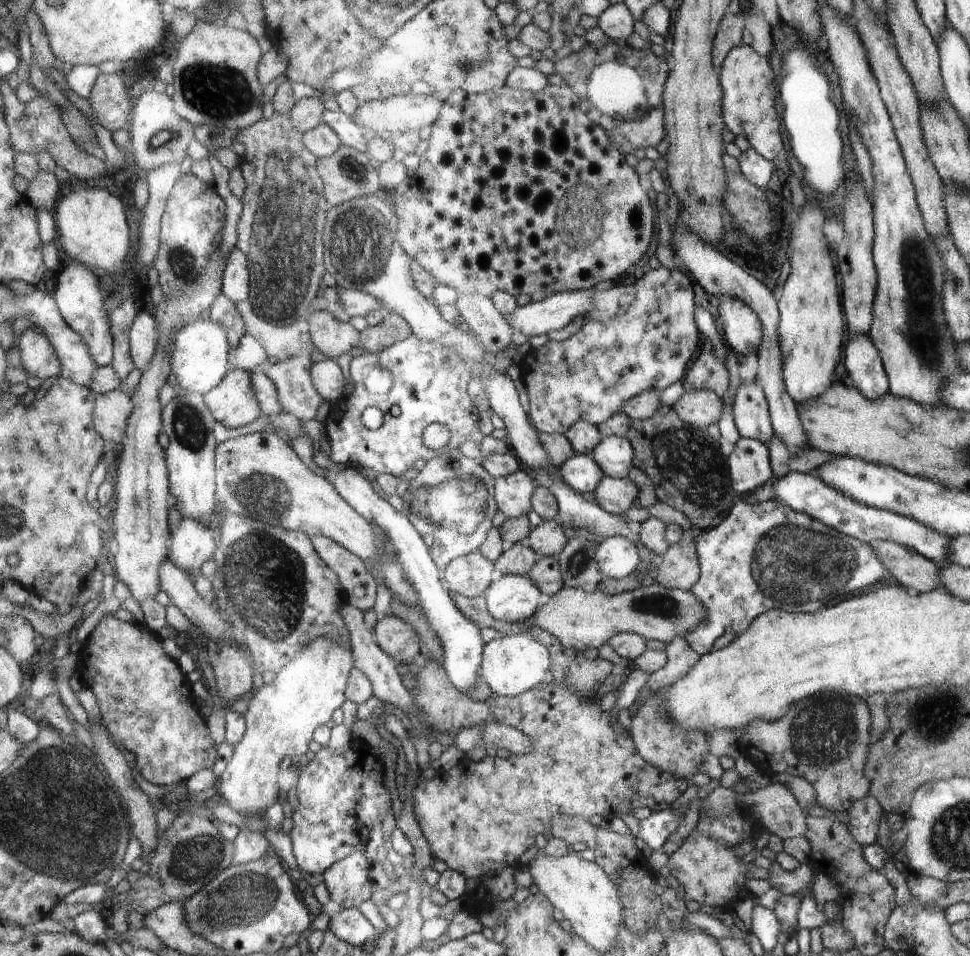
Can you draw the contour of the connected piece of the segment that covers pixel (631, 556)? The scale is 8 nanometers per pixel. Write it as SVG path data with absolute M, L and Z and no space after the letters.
M626 536L602 540L596 548L595 560L602 574L614 579L632 575L641 561L637 545Z

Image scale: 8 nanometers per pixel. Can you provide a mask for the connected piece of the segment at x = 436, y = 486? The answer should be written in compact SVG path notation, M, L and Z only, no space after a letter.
M459 449L444 451L440 456L425 461L416 478L409 482L408 491L401 497L403 506L400 513L406 515L414 525L441 572L454 559L478 550L486 540L486 535L492 527L492 518L498 512L493 495L494 486L494 478L482 468L480 461L466 457Z

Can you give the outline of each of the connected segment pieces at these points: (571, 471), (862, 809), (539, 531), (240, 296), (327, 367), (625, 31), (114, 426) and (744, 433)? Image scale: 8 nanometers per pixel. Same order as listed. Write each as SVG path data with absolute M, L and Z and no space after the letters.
M574 455L560 468L562 480L573 490L584 494L594 492L605 478L605 472L591 456Z
M868 794L857 800L847 813L846 824L852 838L862 847L872 844L876 840L874 830L878 830L878 816L882 814L882 806L877 798Z
M544 520L530 531L525 543L538 557L553 557L566 546L568 539L564 531L557 520Z
M237 246L232 250L226 265L224 292L234 302L244 302L248 298L248 284L251 273L248 268L247 256Z
M334 359L313 362L310 370L314 388L323 400L330 404L336 400L340 401L342 392L344 392L344 376Z
M615 3L606 8L604 14L598 17L598 26L602 32L609 36L610 40L626 41L626 38L632 36L632 15L630 9L626 8L627 4Z
M116 389L110 394L97 395L97 410L94 411L94 424L98 432L106 437L109 445L118 444L126 436L128 420L134 414L131 394Z
M742 381L732 408L735 427L741 437L761 440L765 445L770 443L775 433L766 398L756 381Z

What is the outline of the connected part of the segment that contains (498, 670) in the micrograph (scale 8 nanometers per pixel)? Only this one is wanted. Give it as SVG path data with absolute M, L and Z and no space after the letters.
M528 632L493 639L484 645L480 681L490 686L493 695L514 697L537 687L548 672L549 649Z

